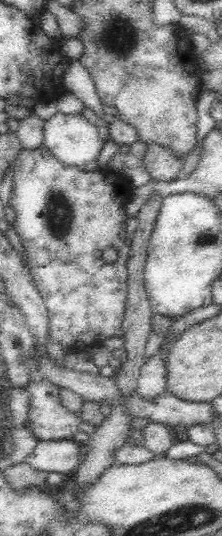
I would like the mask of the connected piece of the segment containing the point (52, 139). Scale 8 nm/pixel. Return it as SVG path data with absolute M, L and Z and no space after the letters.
M57 112L46 121L43 148L65 165L81 167L87 161L97 160L104 143L98 127L81 114Z

